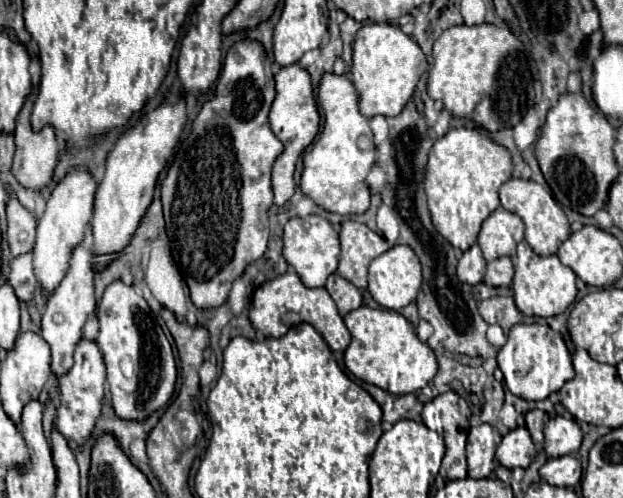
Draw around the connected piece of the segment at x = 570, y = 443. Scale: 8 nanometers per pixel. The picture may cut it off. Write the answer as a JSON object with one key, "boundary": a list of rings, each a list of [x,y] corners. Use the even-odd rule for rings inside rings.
{"boundary":[[[554,416],[544,426],[544,450],[552,458],[578,452],[582,444],[582,430],[576,420]]]}

